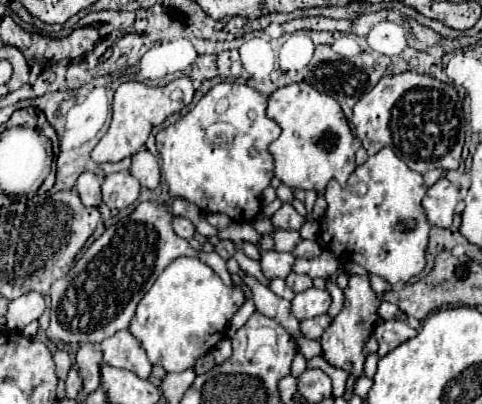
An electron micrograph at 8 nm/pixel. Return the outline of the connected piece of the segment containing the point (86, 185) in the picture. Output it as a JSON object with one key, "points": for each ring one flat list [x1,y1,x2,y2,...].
{"points":[[82,173,78,177,76,191,78,191,78,195,86,207,98,207,102,203,100,185,102,185,102,181,94,173]]}

